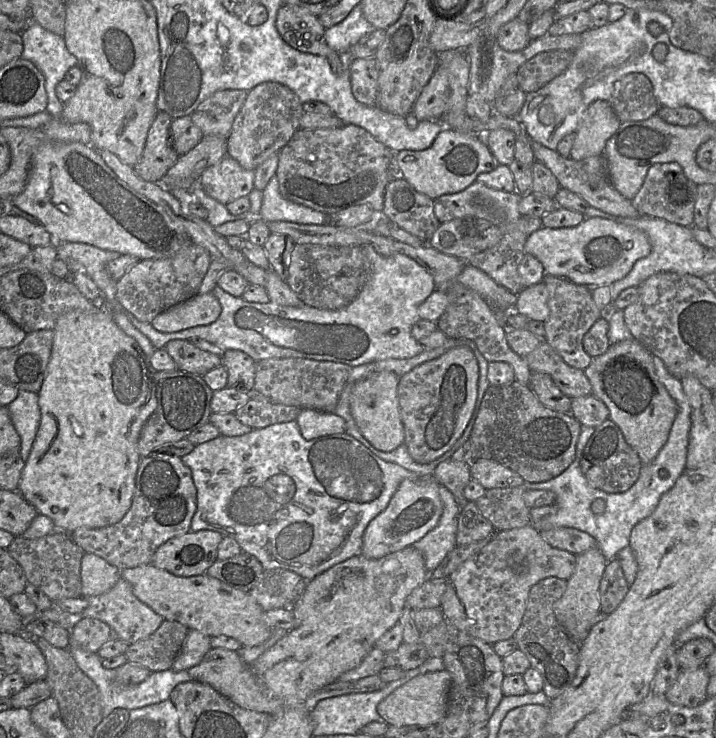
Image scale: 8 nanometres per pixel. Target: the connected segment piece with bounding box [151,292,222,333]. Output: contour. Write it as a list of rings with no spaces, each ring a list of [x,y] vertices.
[[[212,292],[196,294],[158,314],[151,321],[163,333],[177,332],[194,326],[209,325],[221,314],[221,305]]]

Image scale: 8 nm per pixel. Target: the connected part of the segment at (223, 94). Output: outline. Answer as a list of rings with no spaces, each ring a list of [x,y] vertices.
[[[220,90],[201,102],[190,114],[204,136],[228,138],[233,121],[243,106],[248,91]]]

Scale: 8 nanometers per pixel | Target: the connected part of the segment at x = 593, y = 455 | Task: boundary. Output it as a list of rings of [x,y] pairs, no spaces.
[[[609,418],[595,427],[580,460],[581,471],[588,483],[607,493],[627,491],[639,477],[642,465],[638,454],[625,441],[620,428]]]

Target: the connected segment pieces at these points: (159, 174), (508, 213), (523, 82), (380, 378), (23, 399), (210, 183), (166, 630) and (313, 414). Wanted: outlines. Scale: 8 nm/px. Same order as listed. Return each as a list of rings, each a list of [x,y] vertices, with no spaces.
[[[158,112],[148,131],[142,156],[138,163],[133,166],[135,173],[145,181],[159,183],[179,158],[170,141],[170,124],[172,120],[167,113]]]
[[[475,181],[460,192],[441,195],[433,199],[434,213],[440,223],[473,217],[486,220],[492,225],[502,228],[508,224],[516,223],[522,217],[518,209],[520,197],[521,195],[515,192],[496,190]]]
[[[552,50],[542,52],[525,62],[516,72],[520,88],[531,93],[544,87],[564,73],[571,65],[574,51]]]
[[[374,372],[355,383],[350,393],[350,412],[358,429],[373,447],[384,452],[395,450],[405,440],[397,395],[399,380],[393,372]]]
[[[19,390],[16,399],[7,407],[12,423],[21,438],[21,458],[26,462],[41,421],[38,393]]]
[[[226,155],[202,173],[198,184],[209,197],[225,205],[248,196],[254,189],[254,177],[255,170],[244,169]]]
[[[164,620],[150,636],[128,646],[125,651],[127,662],[141,665],[151,672],[171,669],[188,631],[178,622]]]
[[[302,409],[295,421],[299,426],[301,435],[306,440],[345,433],[346,430],[344,419],[333,412]]]

